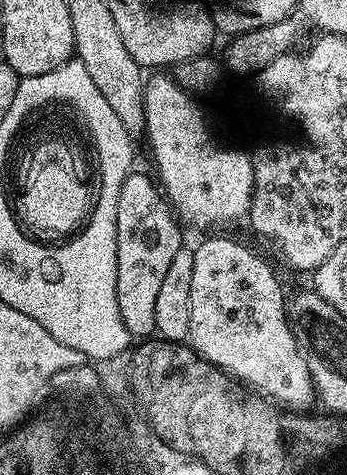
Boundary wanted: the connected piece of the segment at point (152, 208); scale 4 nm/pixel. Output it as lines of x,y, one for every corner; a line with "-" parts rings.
138,172
127,175
124,187
120,187
120,199
116,199
116,303
120,306
120,319
124,319
124,327
128,327
131,338
150,339
155,336
156,298
164,274
168,272
176,251
184,248
184,241
180,222
155,178

